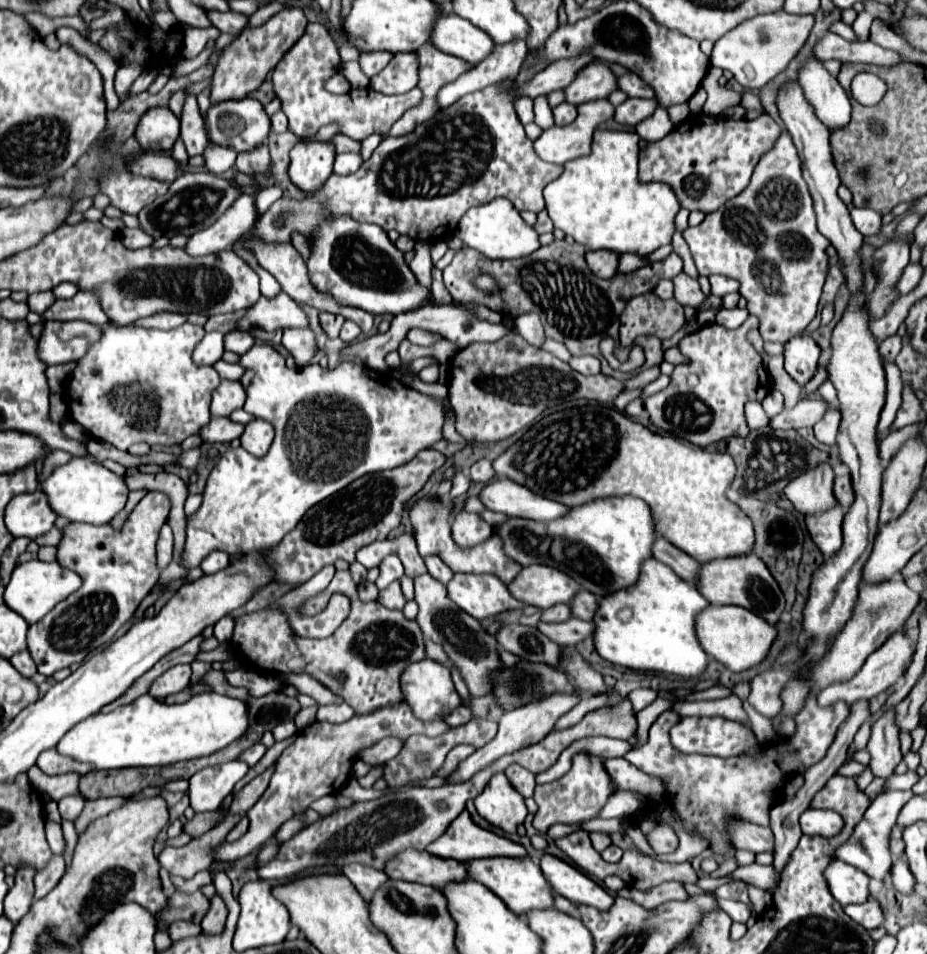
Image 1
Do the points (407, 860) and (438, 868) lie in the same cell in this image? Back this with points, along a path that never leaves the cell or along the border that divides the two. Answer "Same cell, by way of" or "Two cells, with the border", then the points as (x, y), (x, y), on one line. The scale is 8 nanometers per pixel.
Same cell, by way of (422, 866), (434, 876)

